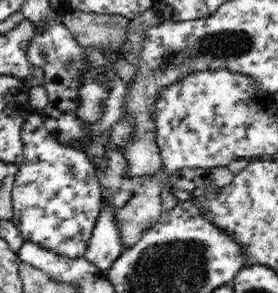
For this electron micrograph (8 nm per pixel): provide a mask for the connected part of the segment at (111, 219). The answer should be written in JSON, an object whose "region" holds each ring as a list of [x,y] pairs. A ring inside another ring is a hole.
{"region":[[[103,199],[102,211],[99,211],[93,235],[91,235],[84,255],[89,262],[104,273],[108,271],[124,249],[113,209],[114,207],[104,203]]]}

